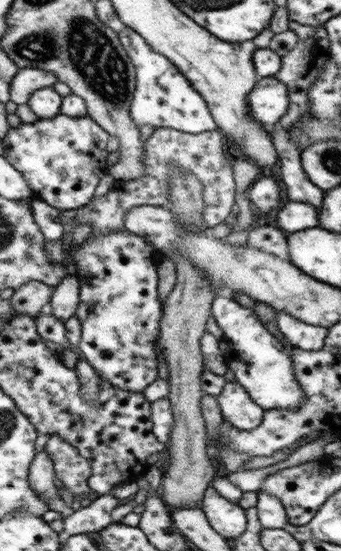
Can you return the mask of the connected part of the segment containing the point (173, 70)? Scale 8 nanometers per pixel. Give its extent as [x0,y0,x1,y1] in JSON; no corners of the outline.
[118,26,217,135]

